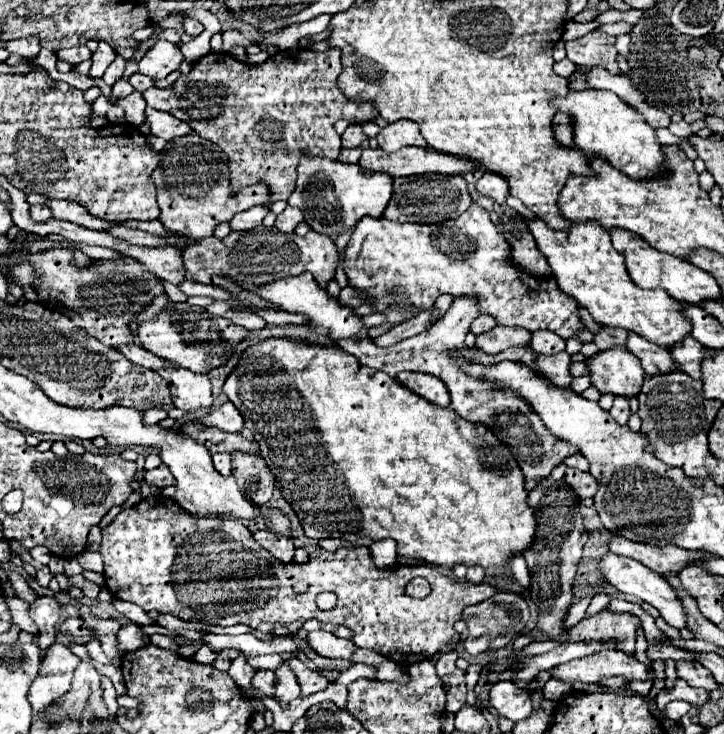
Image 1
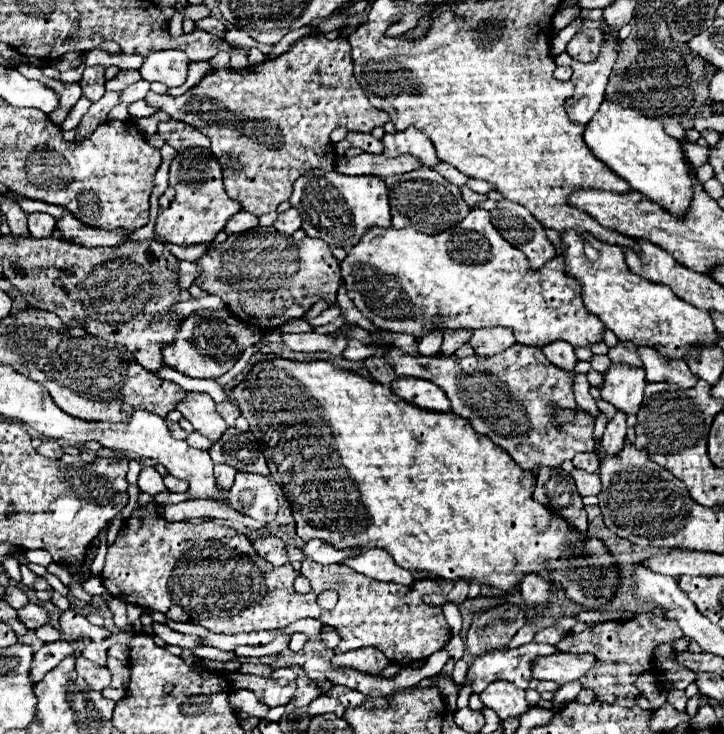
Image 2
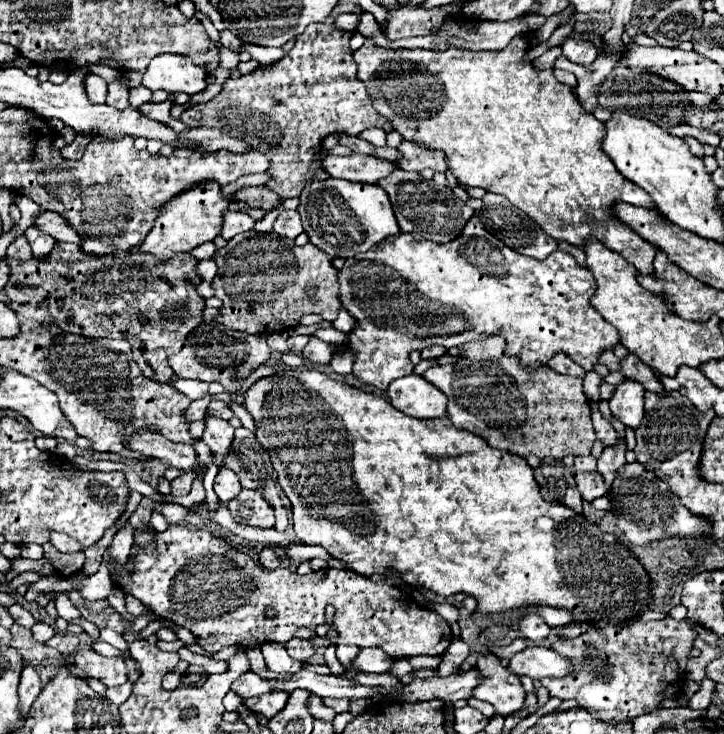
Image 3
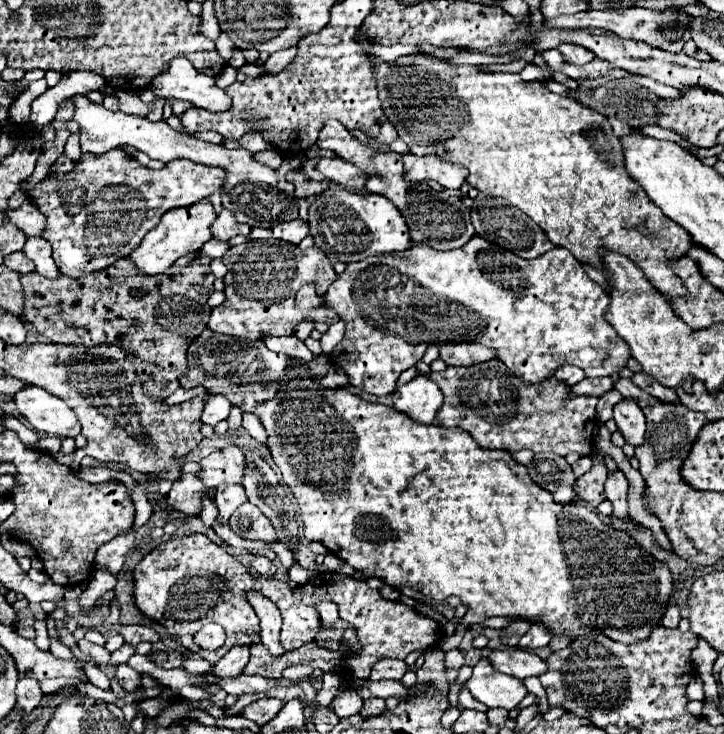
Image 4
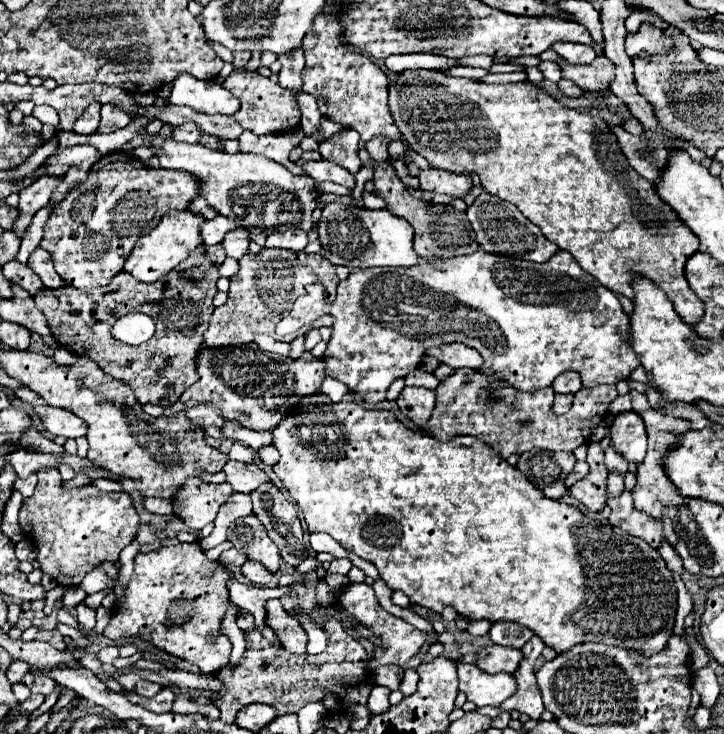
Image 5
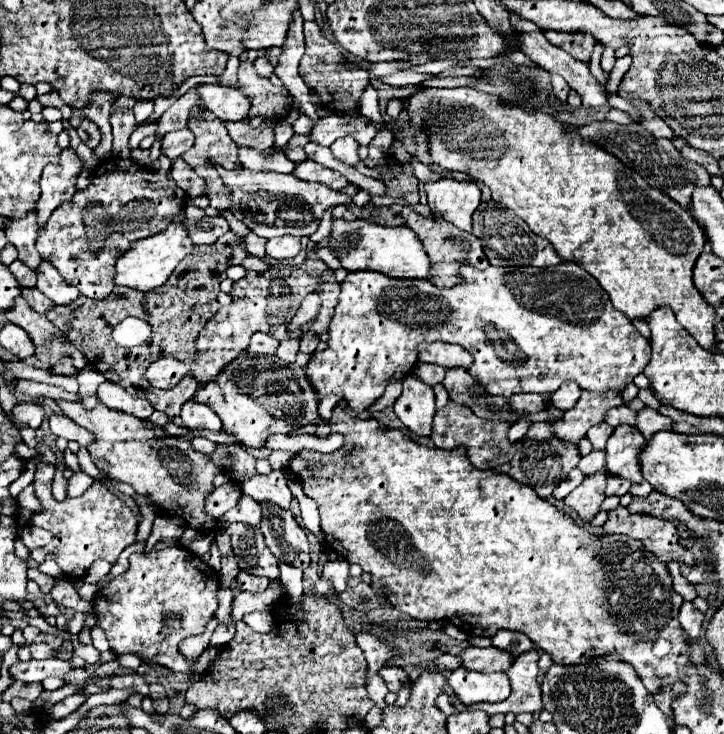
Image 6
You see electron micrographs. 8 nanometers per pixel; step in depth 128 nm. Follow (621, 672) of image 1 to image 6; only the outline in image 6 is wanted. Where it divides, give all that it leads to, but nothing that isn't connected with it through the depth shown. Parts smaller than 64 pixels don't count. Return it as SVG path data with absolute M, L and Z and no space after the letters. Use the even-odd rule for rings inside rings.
M468 646L464 652L460 652L460 662L468 670L476 672L506 672L512 666L512 656L504 650L498 650L494 646L490 648L474 648Z

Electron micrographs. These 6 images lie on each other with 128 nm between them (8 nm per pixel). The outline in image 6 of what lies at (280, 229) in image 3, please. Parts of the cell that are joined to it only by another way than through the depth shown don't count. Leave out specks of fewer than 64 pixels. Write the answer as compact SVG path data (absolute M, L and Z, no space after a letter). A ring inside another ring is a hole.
M282 236L282 238L272 238L268 240L266 254L274 260L284 260L284 258L294 258L300 252L300 238L296 236Z

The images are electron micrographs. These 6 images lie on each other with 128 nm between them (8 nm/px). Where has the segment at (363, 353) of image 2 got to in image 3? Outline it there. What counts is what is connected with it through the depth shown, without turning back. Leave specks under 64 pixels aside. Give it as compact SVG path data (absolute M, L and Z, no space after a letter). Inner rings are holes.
M340 350L334 354L334 360L330 360L330 366L338 374L350 374L354 366L354 354L350 350Z

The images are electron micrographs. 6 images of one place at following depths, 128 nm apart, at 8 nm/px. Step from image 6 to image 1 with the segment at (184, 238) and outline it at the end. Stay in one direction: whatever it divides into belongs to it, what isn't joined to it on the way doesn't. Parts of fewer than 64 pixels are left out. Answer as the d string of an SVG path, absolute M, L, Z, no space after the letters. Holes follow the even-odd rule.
M188 134L170 140L162 154L176 164L168 168L156 168L156 172L152 174L152 182L158 190L158 220L172 234L186 236L192 242L200 242L202 238L212 236L220 222L230 222L238 212L258 204L266 204L270 198L270 192L264 184L248 186L240 190L236 196L230 196L228 160L210 162L210 142L200 138L198 134Z

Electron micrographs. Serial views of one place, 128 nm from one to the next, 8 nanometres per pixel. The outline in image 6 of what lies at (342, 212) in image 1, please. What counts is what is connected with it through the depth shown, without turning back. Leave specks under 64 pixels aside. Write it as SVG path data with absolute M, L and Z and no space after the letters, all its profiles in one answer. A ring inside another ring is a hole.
M332 220L332 242L330 250L336 258L340 258L342 266L350 272L354 270L372 270L382 272L392 278L410 278L410 280L430 280L430 260L424 252L418 236L406 226L386 228L366 220Z

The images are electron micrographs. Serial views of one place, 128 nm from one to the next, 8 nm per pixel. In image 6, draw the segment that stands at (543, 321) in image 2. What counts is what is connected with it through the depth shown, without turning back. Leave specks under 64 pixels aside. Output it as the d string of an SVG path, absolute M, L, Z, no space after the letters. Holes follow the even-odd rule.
M560 262L558 266L546 268L546 282L544 282L544 270L542 268L532 268L532 266L520 266L520 268L496 268L496 266L488 266L486 270L476 270L472 266L464 266L460 268L464 282L450 288L450 290L440 290L434 284L430 284L428 280L394 280L388 278L380 272L348 272L346 280L342 282L342 292L340 292L340 302L336 306L334 318L330 322L330 340L328 340L328 348L324 352L312 354L310 362L304 366L304 372L312 384L312 388L318 394L318 400L322 400L328 394L336 394L340 398L340 402L346 402L348 408L352 408L354 412L362 412L366 410L370 404L374 404L384 388L392 382L392 380L400 380L406 374L412 372L416 360L418 360L418 352L416 352L416 344L420 342L450 342L450 344L460 344L462 348L466 348L474 362L472 362L472 376L494 396L506 396L510 398L512 394L520 394L520 392L534 392L534 394L554 394L562 382L566 380L574 380L578 382L578 386L582 390L588 392L596 392L596 394L604 394L604 392L622 392L640 372L644 372L648 360L650 360L650 342L634 328L634 324L622 314L618 312L612 302L610 296L600 288L600 284L596 282L594 276L590 276L584 268L572 264L572 262Z

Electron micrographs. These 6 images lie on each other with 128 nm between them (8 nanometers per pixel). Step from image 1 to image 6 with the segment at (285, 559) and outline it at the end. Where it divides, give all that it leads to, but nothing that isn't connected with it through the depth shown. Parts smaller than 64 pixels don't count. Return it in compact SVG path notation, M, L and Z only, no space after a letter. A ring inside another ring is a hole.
M240 572L238 578L236 578L236 588L238 590L244 590L244 592L264 592L268 588L270 580L268 578L258 578L258 576L252 576L248 572Z

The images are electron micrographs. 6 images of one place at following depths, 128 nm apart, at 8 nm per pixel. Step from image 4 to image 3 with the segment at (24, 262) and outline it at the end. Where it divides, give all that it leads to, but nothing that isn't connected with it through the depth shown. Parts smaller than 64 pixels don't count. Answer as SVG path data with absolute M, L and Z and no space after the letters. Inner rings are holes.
M22 236L22 238L16 238L16 240L8 246L6 256L8 256L8 258L14 258L14 260L20 260L20 262L30 260L30 258L32 258L32 250L30 250L26 238L24 238L24 236Z

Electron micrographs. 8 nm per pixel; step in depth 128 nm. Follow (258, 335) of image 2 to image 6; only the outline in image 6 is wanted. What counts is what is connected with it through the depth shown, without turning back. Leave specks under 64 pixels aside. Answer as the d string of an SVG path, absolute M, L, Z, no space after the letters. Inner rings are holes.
M244 352L216 380L200 386L194 400L210 406L220 416L224 430L244 446L262 448L268 436L290 434L308 424L320 426L320 436L328 436L332 430L318 416L316 392L302 368L306 362L306 354L300 354L294 364L284 364L276 356L250 356Z

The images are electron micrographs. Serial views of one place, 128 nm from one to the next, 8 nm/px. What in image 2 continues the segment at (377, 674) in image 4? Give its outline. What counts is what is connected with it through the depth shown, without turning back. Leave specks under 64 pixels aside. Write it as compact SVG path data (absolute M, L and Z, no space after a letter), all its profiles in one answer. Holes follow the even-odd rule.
M360 648L346 654L336 654L332 664L336 668L354 668L360 672L378 672L388 666L388 658L378 648Z

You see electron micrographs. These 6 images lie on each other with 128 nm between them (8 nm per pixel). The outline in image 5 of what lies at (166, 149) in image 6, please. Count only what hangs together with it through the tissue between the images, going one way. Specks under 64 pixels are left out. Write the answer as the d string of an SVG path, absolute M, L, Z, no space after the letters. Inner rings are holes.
M186 122L186 124L178 126L178 128L174 128L172 138L178 140L178 142L190 142L190 144L196 144L196 142L200 140L200 134L202 134L202 130L200 130L194 122Z

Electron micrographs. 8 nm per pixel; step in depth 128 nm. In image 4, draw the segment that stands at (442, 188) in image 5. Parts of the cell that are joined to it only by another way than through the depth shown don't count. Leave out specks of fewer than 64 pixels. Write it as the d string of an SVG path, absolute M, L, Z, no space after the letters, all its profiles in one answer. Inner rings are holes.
M406 154L404 156L404 170L406 170L406 180L436 180L442 184L442 188L452 188L458 190L468 176L468 170L460 164L444 162L438 156L414 156Z

